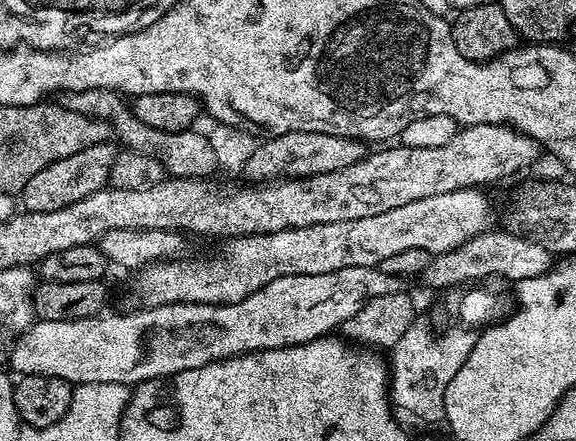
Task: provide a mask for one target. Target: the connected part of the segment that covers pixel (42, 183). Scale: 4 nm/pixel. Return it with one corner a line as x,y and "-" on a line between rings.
113,141
92,144
92,148
76,152
76,156
64,156
64,160
48,164
48,168
40,168
40,172
24,184
20,192
21,205
32,212
56,212
68,208
68,204
76,204
76,200
84,200
84,196
92,196
92,192
107,189
116,157
114,146

